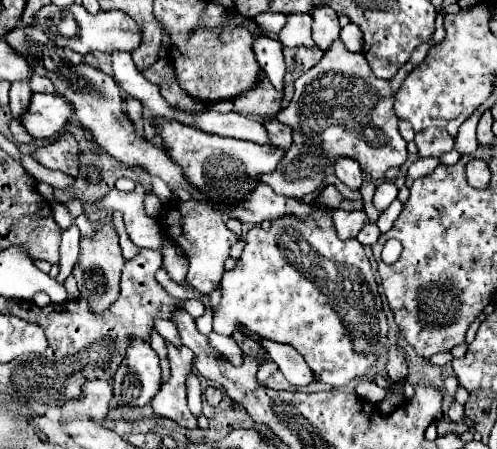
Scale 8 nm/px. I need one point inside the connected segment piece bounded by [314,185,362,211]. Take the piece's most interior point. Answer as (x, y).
(330, 198)

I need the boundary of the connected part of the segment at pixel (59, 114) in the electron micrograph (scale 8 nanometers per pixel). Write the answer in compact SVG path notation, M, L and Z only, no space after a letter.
M34 93L32 105L28 107L22 125L36 139L52 139L64 131L72 115L74 115L74 105L66 101L62 95Z

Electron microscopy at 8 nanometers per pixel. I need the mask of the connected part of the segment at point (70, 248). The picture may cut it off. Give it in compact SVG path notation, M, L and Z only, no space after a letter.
M70 225L68 229L60 231L62 245L60 245L60 273L56 277L58 283L64 283L68 275L72 275L72 269L78 261L80 253L80 231L76 225Z

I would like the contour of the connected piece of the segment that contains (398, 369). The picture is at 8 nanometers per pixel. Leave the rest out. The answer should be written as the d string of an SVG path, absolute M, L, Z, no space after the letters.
M392 347L388 351L388 379L392 383L398 383L398 381L404 381L406 379L406 361L404 361L404 351Z

